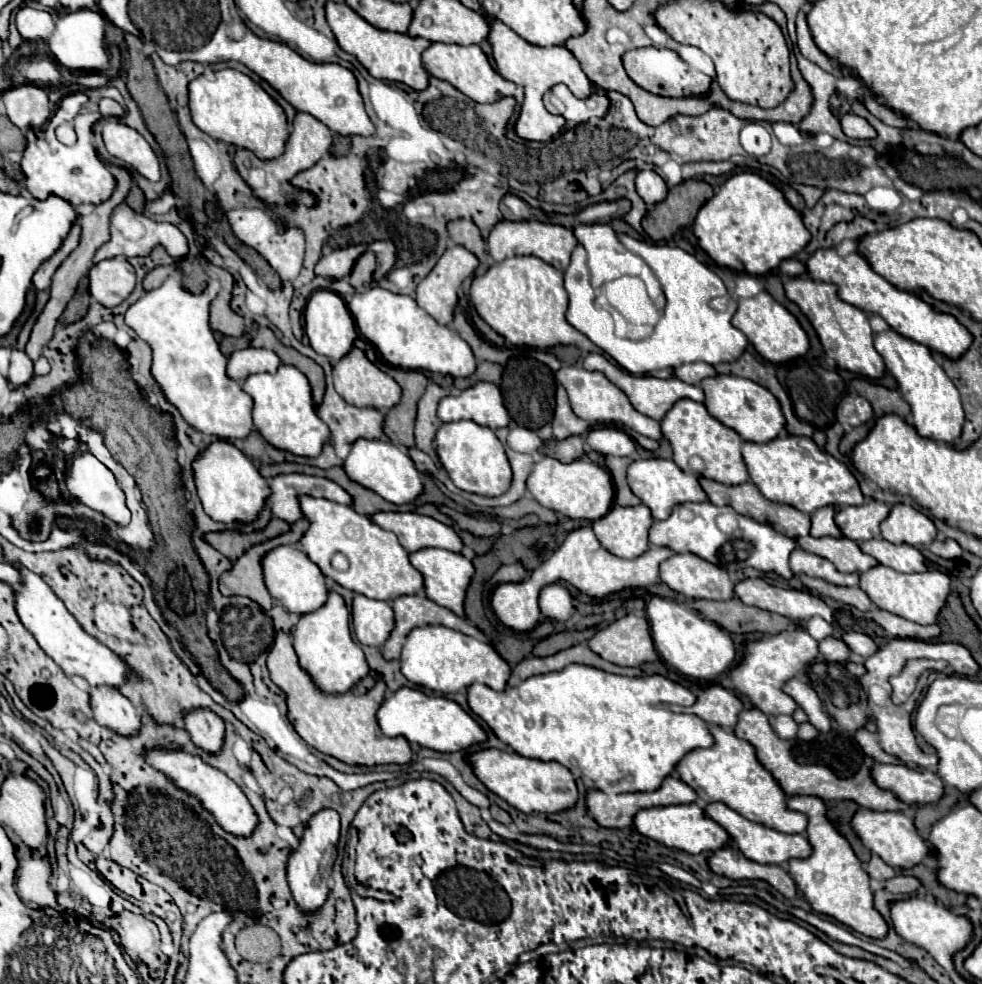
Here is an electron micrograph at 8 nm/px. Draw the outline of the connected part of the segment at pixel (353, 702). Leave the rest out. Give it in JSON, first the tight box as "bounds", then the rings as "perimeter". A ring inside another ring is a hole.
{"bounds":[267,632,413,766],"perimeter":[[[285,632],[275,636],[275,644],[267,658],[267,668],[271,672],[271,680],[285,692],[287,696],[287,712],[289,720],[293,720],[293,728],[297,734],[317,748],[323,754],[335,756],[347,764],[361,764],[361,766],[377,766],[377,764],[407,764],[413,758],[411,744],[405,738],[387,738],[379,724],[377,724],[377,708],[381,706],[387,686],[379,680],[373,690],[363,696],[343,694],[333,696],[321,692],[311,676],[299,666],[297,654],[291,646],[291,638]]]}

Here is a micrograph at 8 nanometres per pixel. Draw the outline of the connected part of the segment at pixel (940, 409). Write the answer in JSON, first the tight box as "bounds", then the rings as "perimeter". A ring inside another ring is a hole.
{"bounds":[875,330,965,444],"perimeter":[[[893,330],[875,334],[875,350],[883,356],[887,372],[897,380],[903,400],[911,406],[913,426],[919,432],[919,436],[941,444],[955,442],[955,438],[961,436],[965,420],[961,398],[955,384],[949,380],[949,376],[945,376],[943,368],[935,362],[931,350],[919,342],[903,338]]]}

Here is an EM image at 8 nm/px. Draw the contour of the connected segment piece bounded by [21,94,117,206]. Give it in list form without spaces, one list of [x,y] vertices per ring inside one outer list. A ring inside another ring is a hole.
[[[75,94],[63,98],[63,102],[59,104],[59,110],[45,126],[33,128],[27,132],[27,148],[21,160],[25,184],[27,184],[27,190],[39,200],[45,200],[49,196],[59,196],[63,200],[69,200],[75,206],[101,204],[113,194],[115,184],[117,184],[113,174],[107,170],[107,166],[99,160],[99,156],[95,156],[95,148],[91,142],[91,128],[97,120],[103,118],[103,114],[101,112],[93,112],[93,114],[75,112],[73,96]],[[69,120],[75,124],[75,132],[77,132],[77,142],[73,146],[65,146],[55,138],[57,126]]]

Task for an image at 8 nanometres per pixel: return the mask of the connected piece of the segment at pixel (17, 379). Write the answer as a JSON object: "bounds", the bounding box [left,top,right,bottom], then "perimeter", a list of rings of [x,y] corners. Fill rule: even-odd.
{"bounds":[9,350,33,388],"perimeter":[[[13,350],[11,354],[11,368],[9,368],[9,384],[19,388],[23,384],[29,384],[33,378],[33,362],[25,352]]]}

